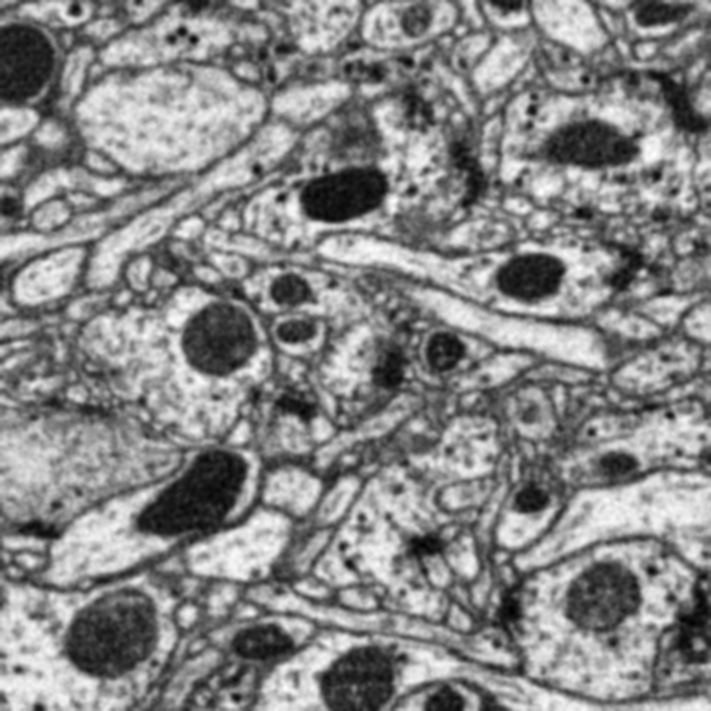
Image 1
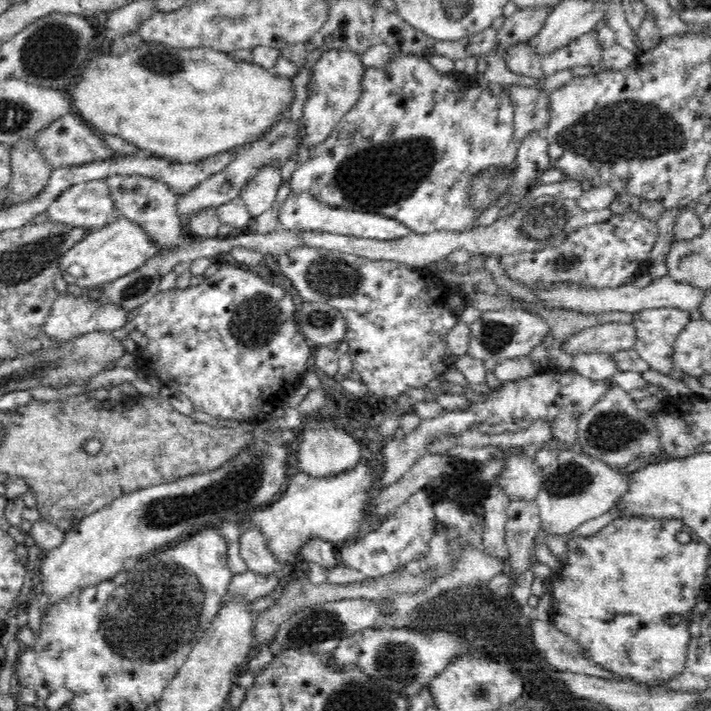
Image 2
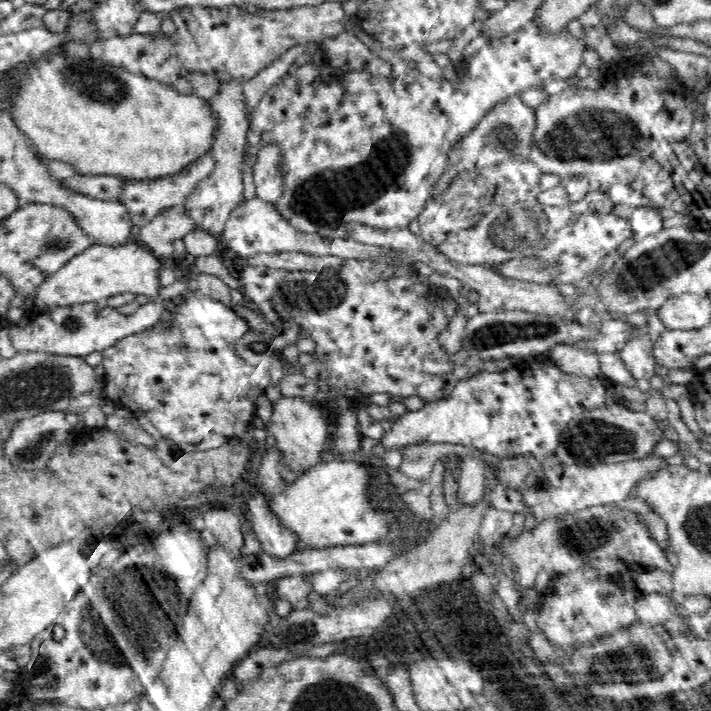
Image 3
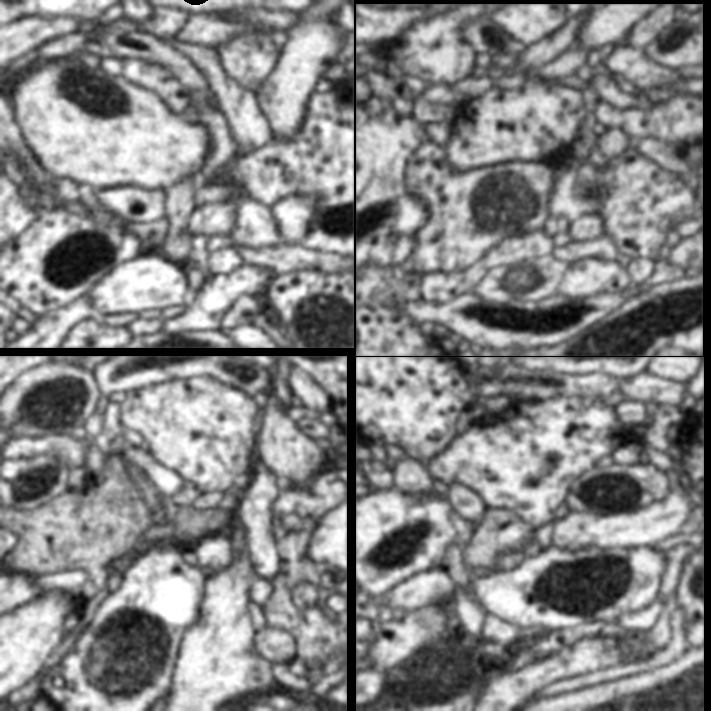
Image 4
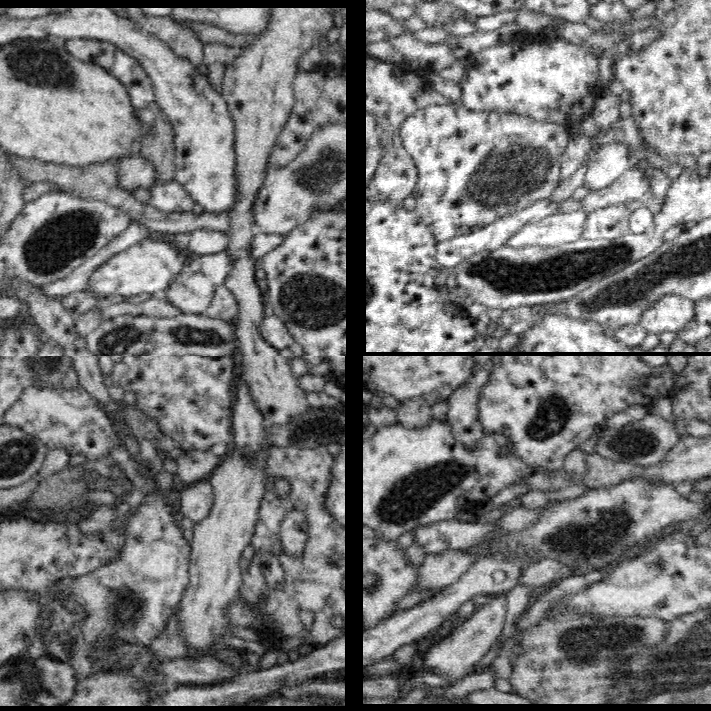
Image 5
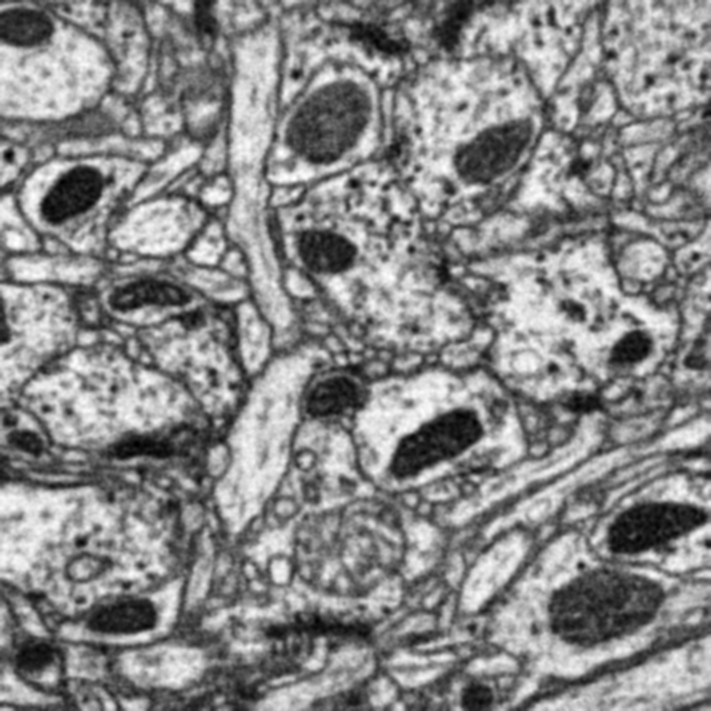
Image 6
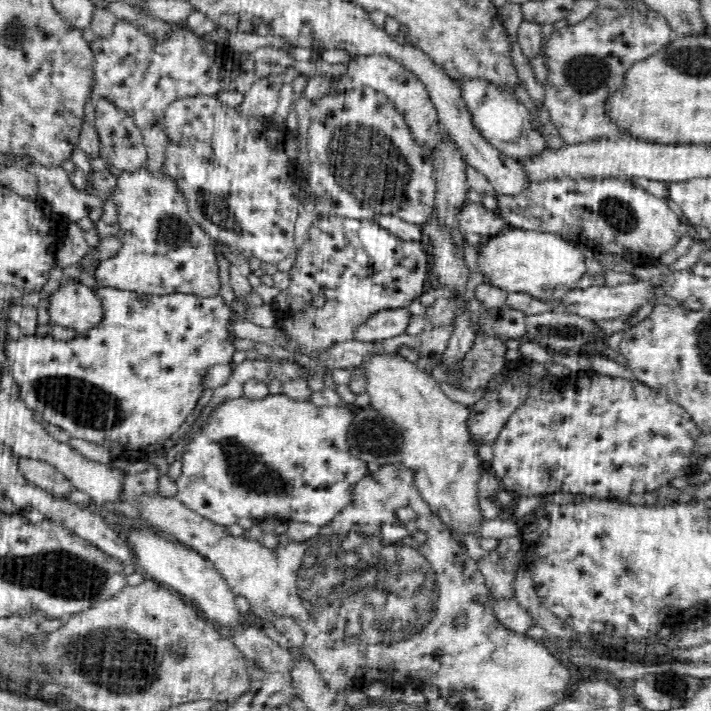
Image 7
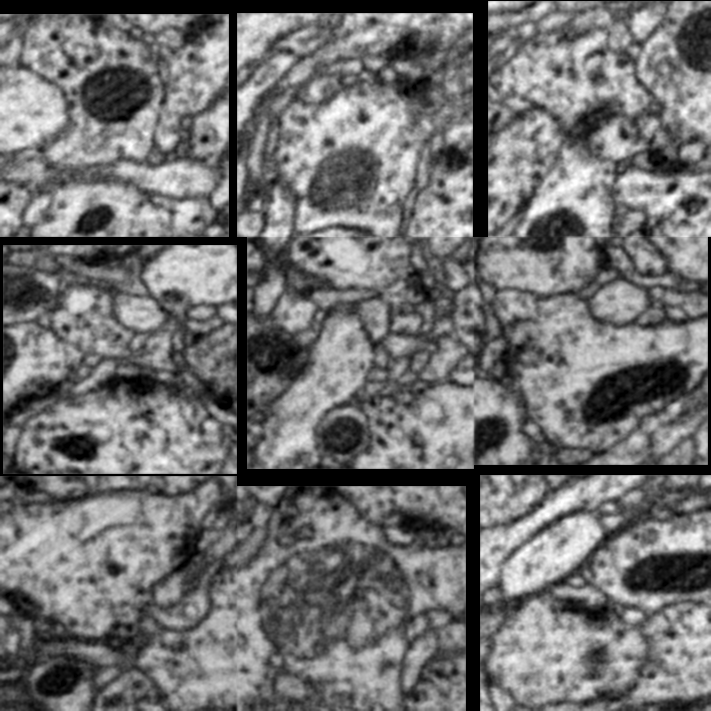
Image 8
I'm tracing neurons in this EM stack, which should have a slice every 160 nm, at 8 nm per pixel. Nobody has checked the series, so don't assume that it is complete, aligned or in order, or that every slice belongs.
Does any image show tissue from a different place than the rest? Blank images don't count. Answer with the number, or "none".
none

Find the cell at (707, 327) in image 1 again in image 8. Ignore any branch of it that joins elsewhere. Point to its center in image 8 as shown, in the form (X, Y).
(621, 301)

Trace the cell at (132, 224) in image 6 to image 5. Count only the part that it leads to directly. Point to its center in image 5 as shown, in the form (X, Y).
(150, 268)

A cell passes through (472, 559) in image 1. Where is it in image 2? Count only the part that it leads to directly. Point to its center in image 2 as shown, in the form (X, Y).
(496, 506)

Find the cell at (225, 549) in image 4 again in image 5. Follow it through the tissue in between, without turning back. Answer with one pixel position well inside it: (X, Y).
(197, 502)

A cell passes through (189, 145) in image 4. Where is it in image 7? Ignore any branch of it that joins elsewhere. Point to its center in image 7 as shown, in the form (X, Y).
(694, 91)

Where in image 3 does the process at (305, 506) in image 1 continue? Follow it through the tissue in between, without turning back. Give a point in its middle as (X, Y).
(301, 434)

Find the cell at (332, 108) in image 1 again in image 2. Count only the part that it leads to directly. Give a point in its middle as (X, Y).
(337, 81)

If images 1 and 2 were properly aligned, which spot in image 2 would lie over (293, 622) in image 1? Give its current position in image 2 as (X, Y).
(327, 606)

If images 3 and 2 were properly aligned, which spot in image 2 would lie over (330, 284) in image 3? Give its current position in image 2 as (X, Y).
(360, 277)

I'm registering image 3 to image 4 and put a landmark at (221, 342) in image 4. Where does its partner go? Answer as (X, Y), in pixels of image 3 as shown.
(205, 325)

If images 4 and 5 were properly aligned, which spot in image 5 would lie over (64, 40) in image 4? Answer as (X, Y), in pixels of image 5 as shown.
(39, 24)

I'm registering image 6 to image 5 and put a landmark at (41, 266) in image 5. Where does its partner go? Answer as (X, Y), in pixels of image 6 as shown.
(45, 228)

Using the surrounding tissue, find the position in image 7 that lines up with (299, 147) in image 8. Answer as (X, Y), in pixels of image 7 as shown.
(409, 135)

